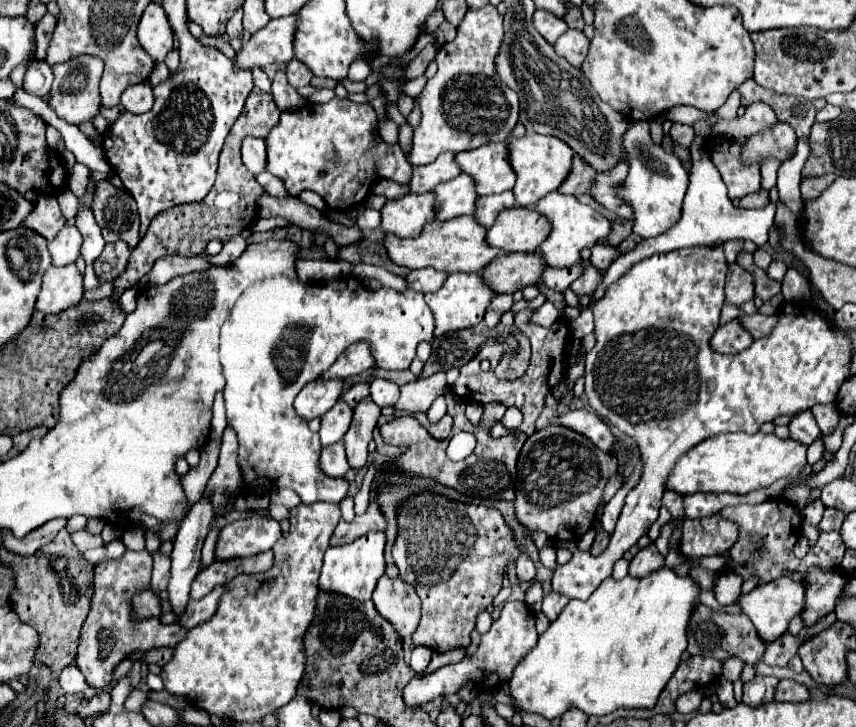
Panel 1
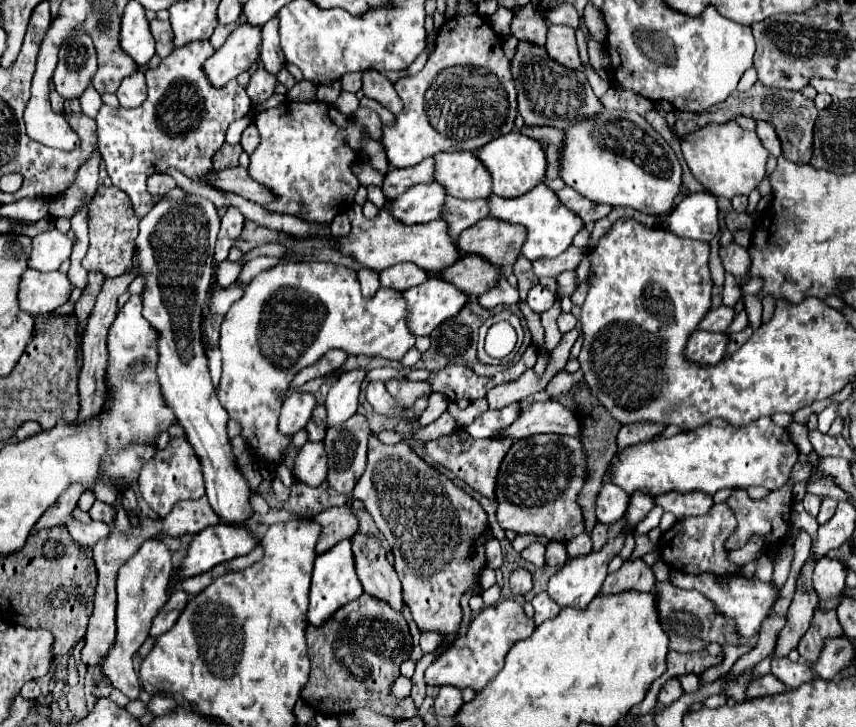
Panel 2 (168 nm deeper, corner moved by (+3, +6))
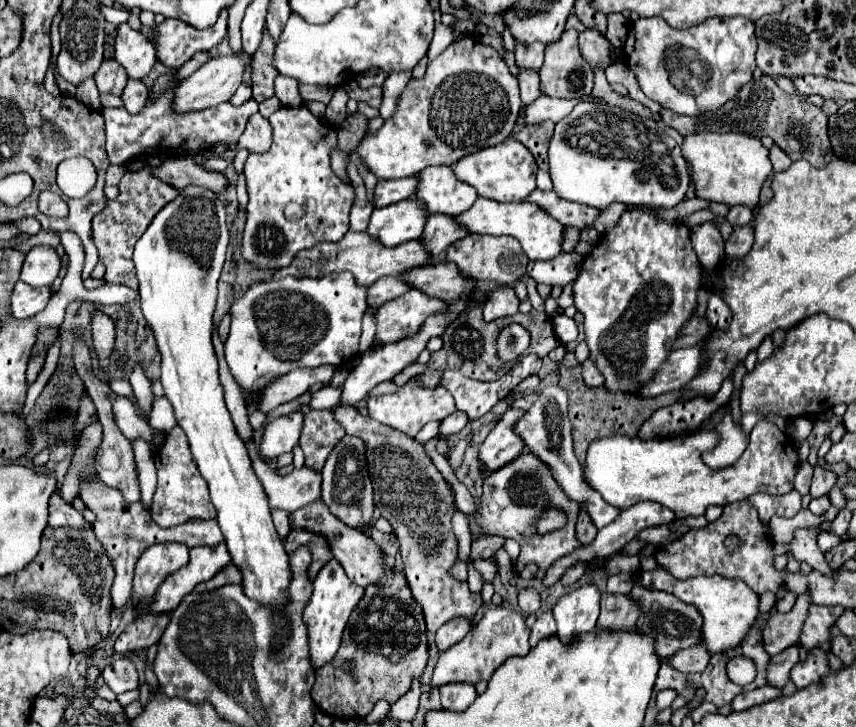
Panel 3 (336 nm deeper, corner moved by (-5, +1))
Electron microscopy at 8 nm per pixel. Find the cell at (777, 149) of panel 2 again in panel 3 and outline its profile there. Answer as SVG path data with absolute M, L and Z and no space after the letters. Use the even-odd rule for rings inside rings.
M772 146L770 150L770 160L772 160L772 166L774 166L774 172L784 172L790 168L792 160L778 148L778 146Z

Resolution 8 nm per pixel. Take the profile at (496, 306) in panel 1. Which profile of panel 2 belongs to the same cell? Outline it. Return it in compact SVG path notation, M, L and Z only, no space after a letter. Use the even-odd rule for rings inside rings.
M500 279L500 283L496 287L492 287L490 291L486 291L478 297L478 303L484 309L494 309L498 305L516 305L518 301L520 301L518 289L510 287L510 283L506 279Z

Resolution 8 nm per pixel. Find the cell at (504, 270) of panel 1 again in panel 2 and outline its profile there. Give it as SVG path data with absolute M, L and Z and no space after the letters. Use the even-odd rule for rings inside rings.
M464 255L458 263L452 267L446 267L438 273L442 279L454 283L460 291L468 293L470 297L478 297L488 287L496 285L496 279L500 279L502 271L500 267L492 267L492 263L484 263L478 255Z

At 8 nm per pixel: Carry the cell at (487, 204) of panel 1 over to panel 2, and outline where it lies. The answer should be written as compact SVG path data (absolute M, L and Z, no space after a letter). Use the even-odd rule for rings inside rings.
M448 197L444 203L442 219L446 219L452 237L458 237L464 229L476 225L484 217L488 217L488 199L466 201L466 199Z

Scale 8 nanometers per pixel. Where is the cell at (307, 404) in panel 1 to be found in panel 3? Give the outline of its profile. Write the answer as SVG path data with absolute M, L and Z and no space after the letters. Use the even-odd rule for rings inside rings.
M292 412L268 422L264 426L264 434L258 446L260 460L268 462L284 452L290 452L298 444L300 428L302 428L302 412Z

